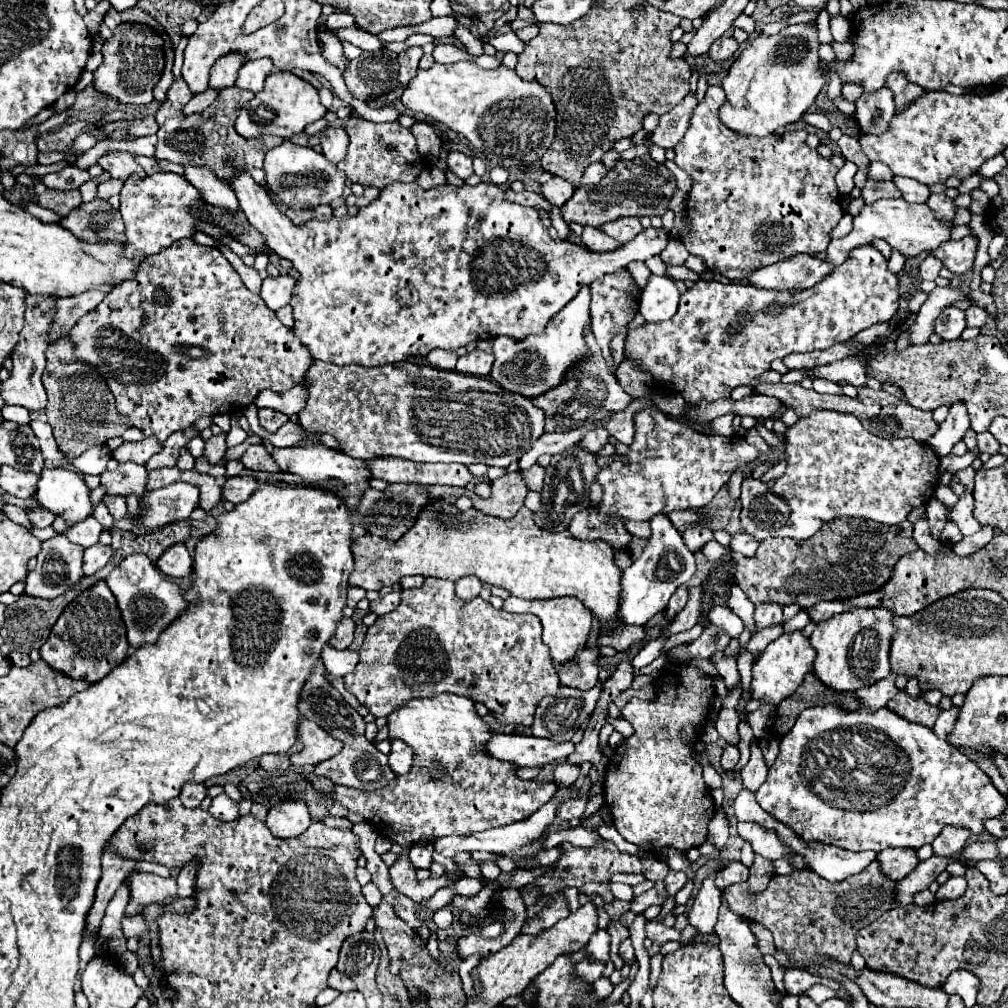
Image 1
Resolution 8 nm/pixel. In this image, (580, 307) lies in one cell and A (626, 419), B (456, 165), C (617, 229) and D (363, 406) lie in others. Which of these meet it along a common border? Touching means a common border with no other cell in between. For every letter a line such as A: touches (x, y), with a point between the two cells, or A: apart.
A: apart
B: apart
C: apart
D: touches (507, 389)

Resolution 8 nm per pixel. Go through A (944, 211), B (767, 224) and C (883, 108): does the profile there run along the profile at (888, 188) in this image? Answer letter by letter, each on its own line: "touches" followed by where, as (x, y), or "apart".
A: apart
B: apart
C: apart

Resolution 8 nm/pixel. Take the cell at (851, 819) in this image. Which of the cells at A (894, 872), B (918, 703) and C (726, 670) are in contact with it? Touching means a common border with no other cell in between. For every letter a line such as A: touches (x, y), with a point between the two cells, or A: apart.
A: touches (897, 848)
B: touches (908, 719)
C: apart

